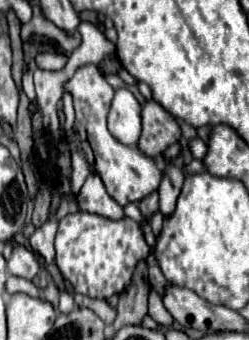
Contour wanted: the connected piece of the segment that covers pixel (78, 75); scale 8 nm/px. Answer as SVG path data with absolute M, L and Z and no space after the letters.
M87 64L77 68L77 72L65 82L63 92L69 92L73 96L75 124L77 124L77 130L81 130L81 148L87 154L85 158L89 160L91 170L101 176L109 196L117 200L121 206L125 206L127 202L139 202L141 198L157 190L161 182L161 170L157 168L157 164L151 158L139 154L135 146L121 144L107 130L107 112L109 112L115 90L103 78L99 66Z

